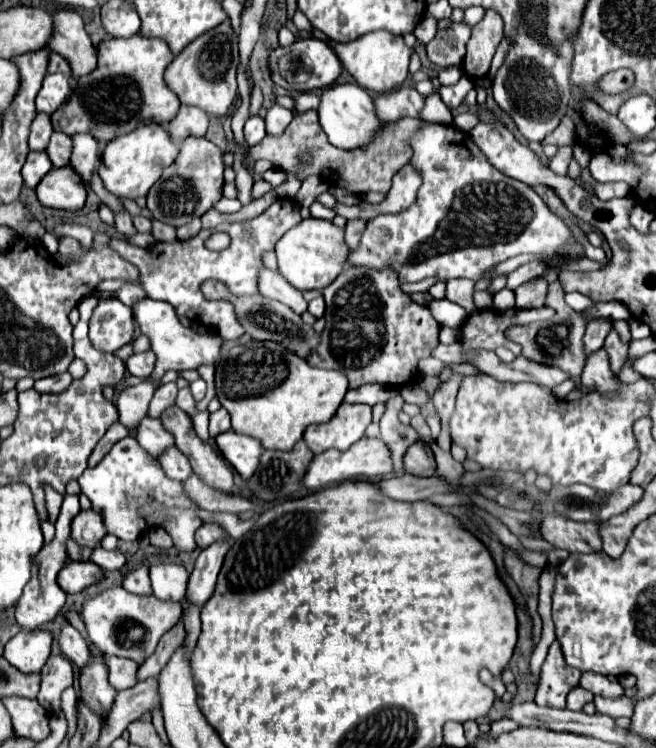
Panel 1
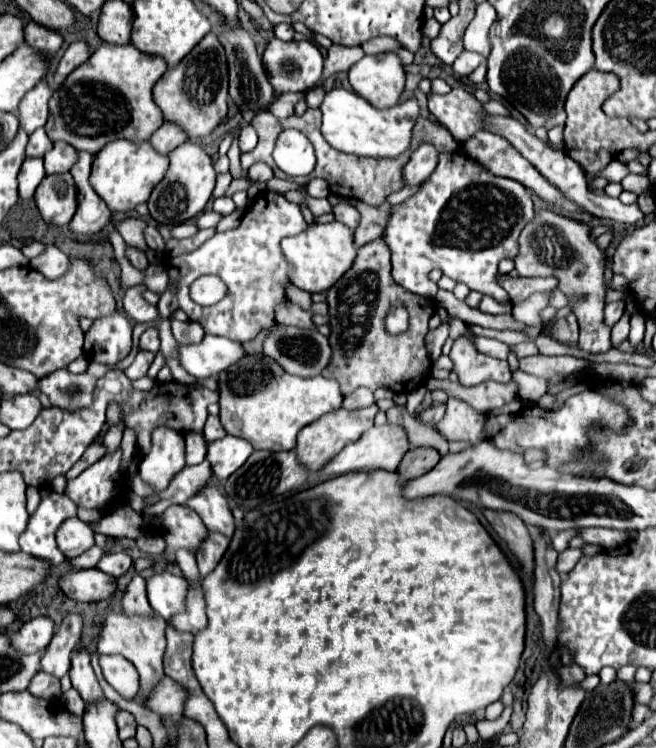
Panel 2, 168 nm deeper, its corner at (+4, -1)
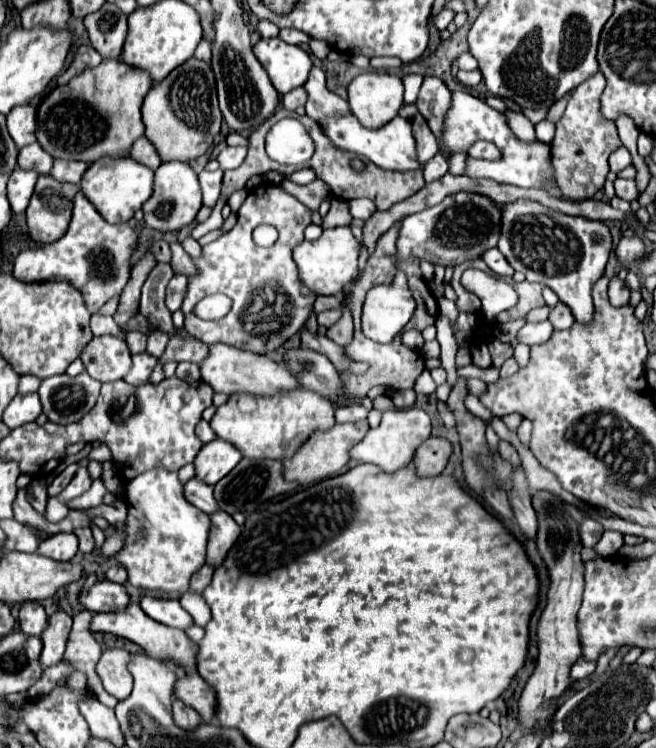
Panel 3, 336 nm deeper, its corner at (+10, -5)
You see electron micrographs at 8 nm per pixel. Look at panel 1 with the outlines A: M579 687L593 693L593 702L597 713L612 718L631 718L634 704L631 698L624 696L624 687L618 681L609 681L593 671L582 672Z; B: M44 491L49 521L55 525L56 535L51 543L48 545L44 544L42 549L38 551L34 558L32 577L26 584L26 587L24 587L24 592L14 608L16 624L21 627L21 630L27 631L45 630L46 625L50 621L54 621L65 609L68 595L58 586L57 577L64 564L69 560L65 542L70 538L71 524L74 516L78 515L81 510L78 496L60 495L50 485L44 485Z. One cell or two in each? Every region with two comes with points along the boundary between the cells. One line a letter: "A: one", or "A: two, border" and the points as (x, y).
A: two, border (593, 694), (609, 697), (623, 696)
B: two, border (64, 496), (58, 510), (55, 524)

